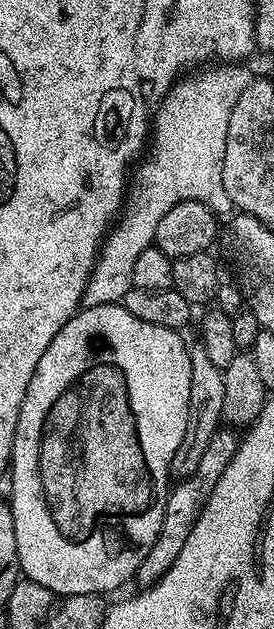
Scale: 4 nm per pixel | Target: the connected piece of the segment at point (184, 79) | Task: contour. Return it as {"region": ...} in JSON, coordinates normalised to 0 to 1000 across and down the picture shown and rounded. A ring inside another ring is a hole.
{"region":[[[807,99],[788,105],[737,107],[701,118],[664,119],[573,167],[551,184],[551,227],[540,231],[536,246],[496,262],[464,299],[449,335],[398,364],[398,374],[383,377],[354,404],[339,434],[325,439],[296,475],[307,488],[453,479],[464,461],[485,456],[478,429],[493,429],[493,415],[507,404],[522,404],[522,397],[558,388],[566,359],[580,359],[580,347],[595,347],[595,340],[609,340],[624,328],[672,318],[741,321],[796,347],[832,345],[854,335],[843,308],[828,308],[828,300],[814,296],[814,245],[828,238],[828,197],[843,194],[843,178],[858,175],[858,162],[872,162],[872,149],[901,143],[916,126],[916,116],[880,107],[894,105],[865,99]]]}

